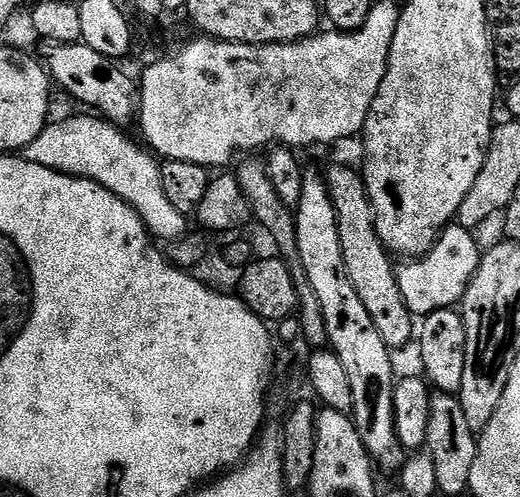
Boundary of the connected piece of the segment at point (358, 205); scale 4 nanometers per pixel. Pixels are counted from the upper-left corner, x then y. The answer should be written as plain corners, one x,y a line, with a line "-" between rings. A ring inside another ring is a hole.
331,165
325,169
325,180
337,213
337,227
341,233
341,255
345,255
345,271
349,271
349,279
357,291
357,296
361,298
362,305
369,310
369,316
377,326
381,339
385,339
388,349
398,351
402,345
407,345
410,341
412,344
417,333
417,325
409,307
405,307
405,299
401,299
401,289
397,287
395,278
396,266
391,265
392,254
383,246
375,230
371,200
367,194
367,184
363,182
363,174
358,168
350,169
347,165

